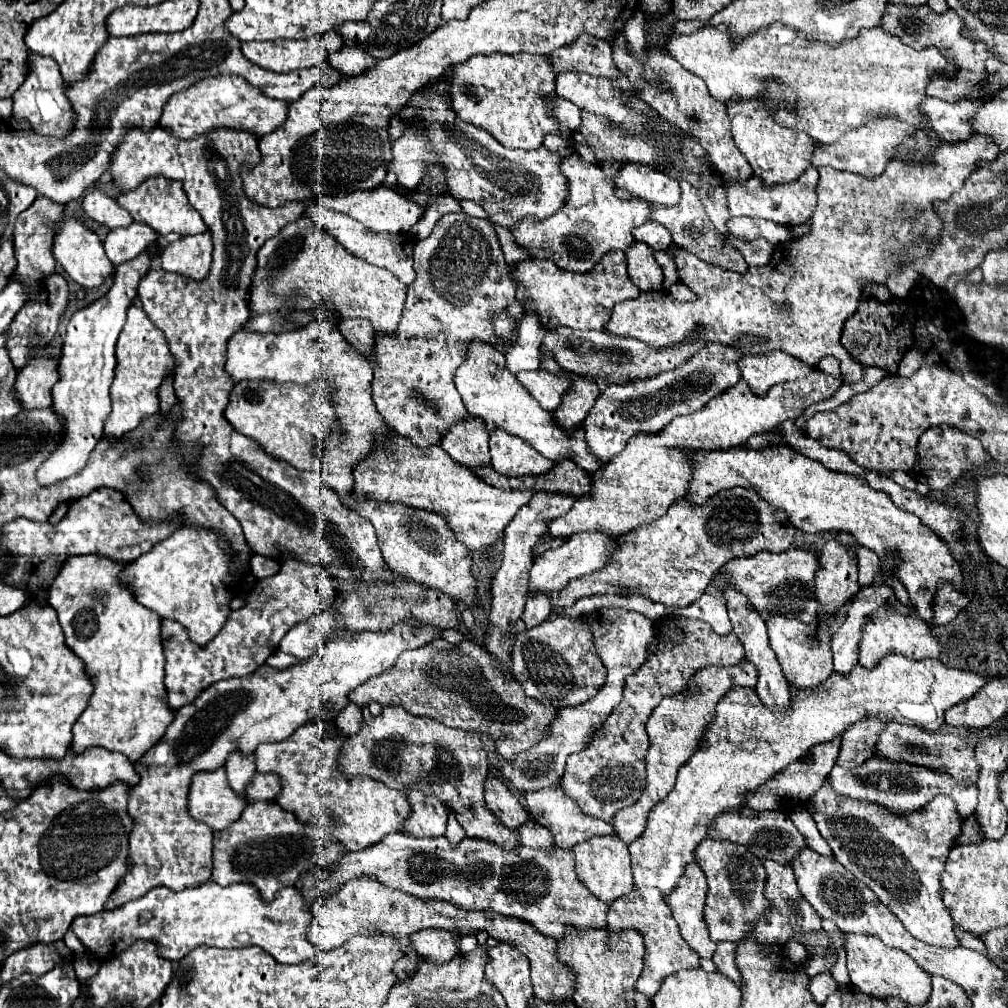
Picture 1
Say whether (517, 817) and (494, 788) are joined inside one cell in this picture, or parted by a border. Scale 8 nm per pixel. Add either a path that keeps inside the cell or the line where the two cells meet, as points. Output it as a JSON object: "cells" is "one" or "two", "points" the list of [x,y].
{"cells":"one","points":[[506,800]]}

